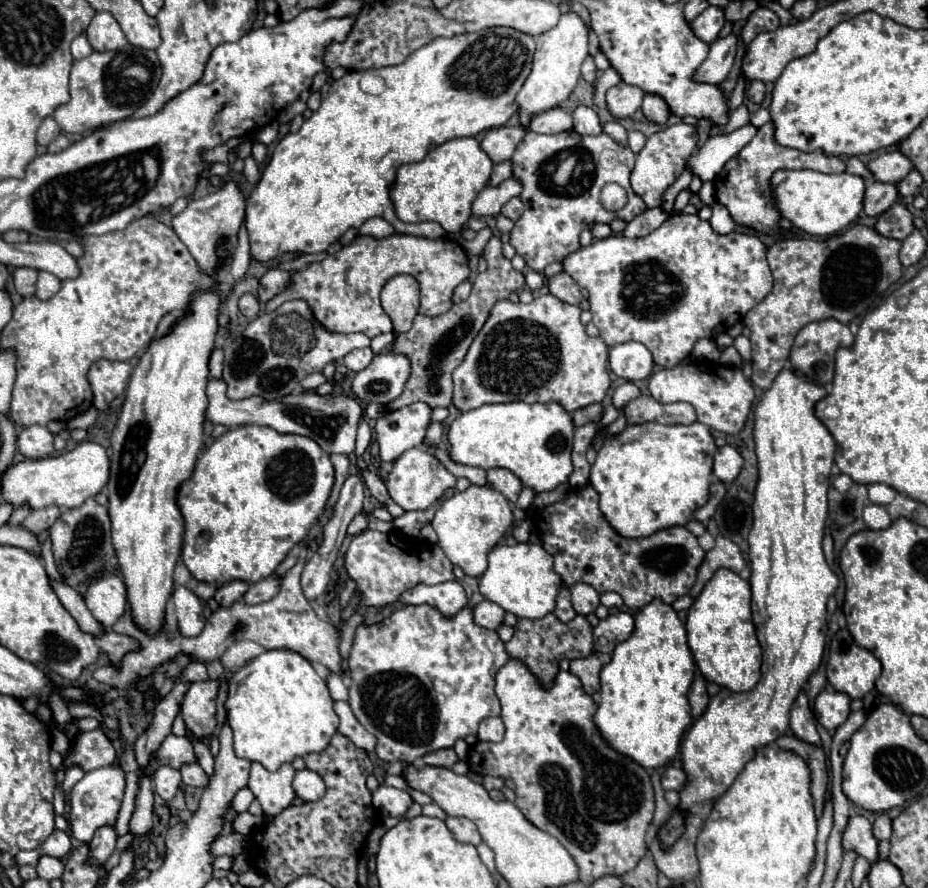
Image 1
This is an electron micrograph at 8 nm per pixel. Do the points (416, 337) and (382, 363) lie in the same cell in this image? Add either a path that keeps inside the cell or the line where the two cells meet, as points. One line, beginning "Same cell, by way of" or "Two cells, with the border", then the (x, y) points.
Two cells, with the border (387, 405), (401, 396), (412, 370), (411, 359), (405, 353), (394, 353), (393, 351)

